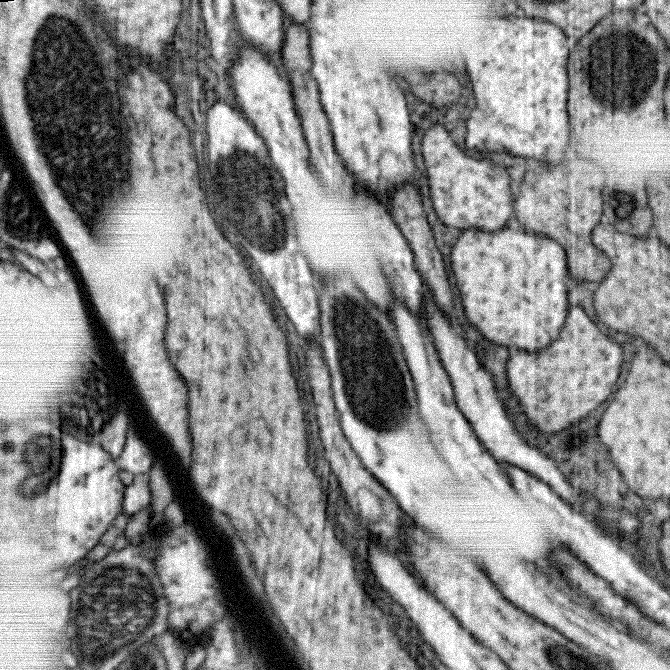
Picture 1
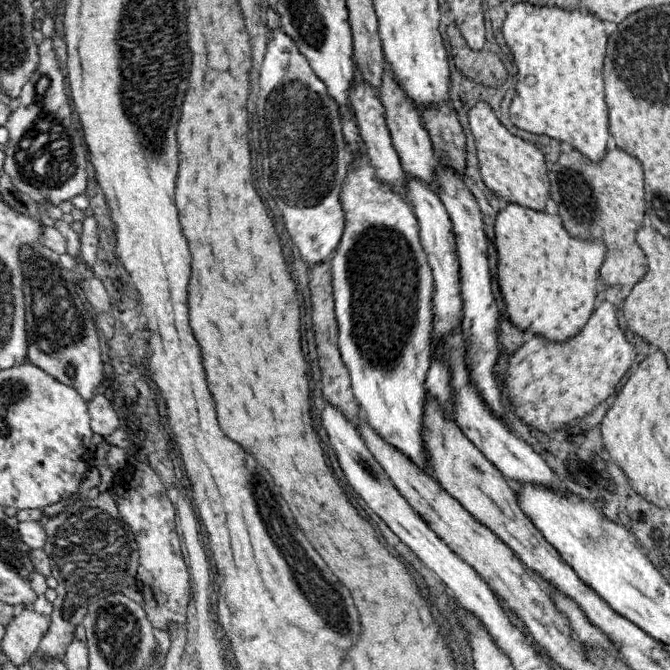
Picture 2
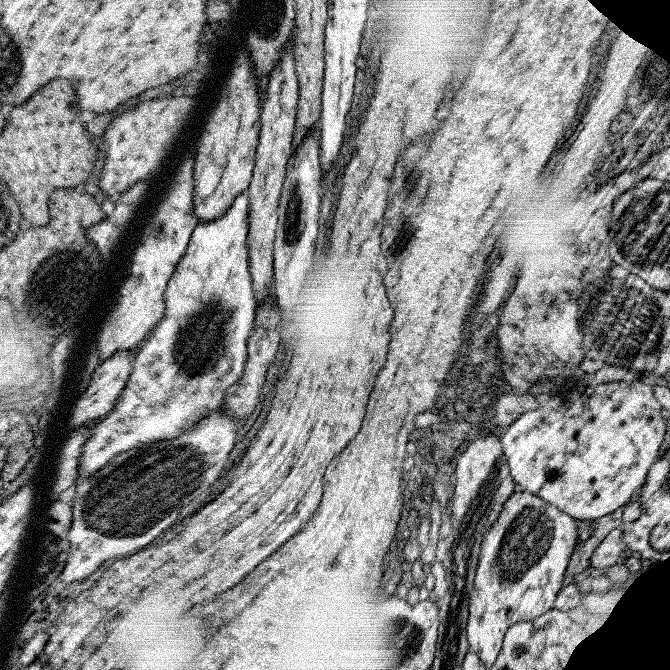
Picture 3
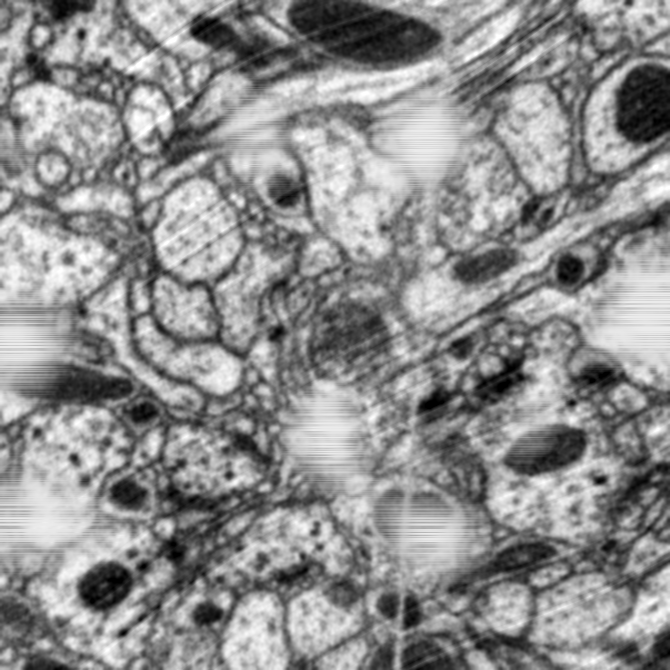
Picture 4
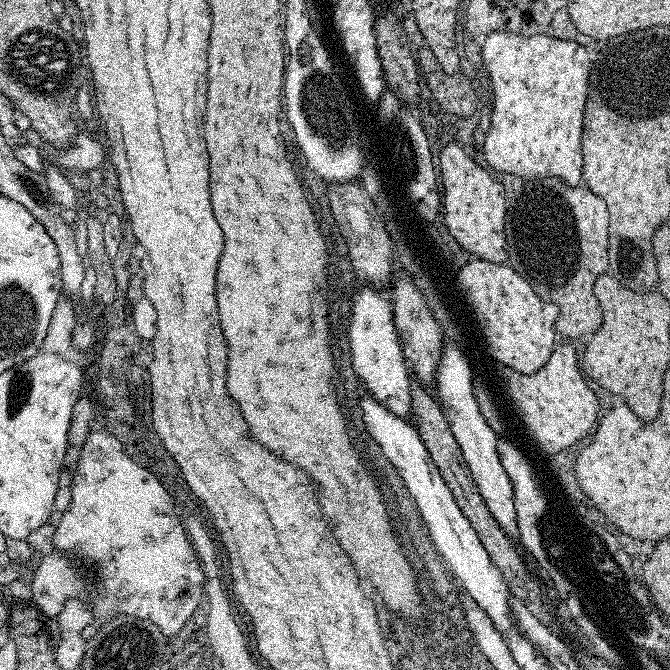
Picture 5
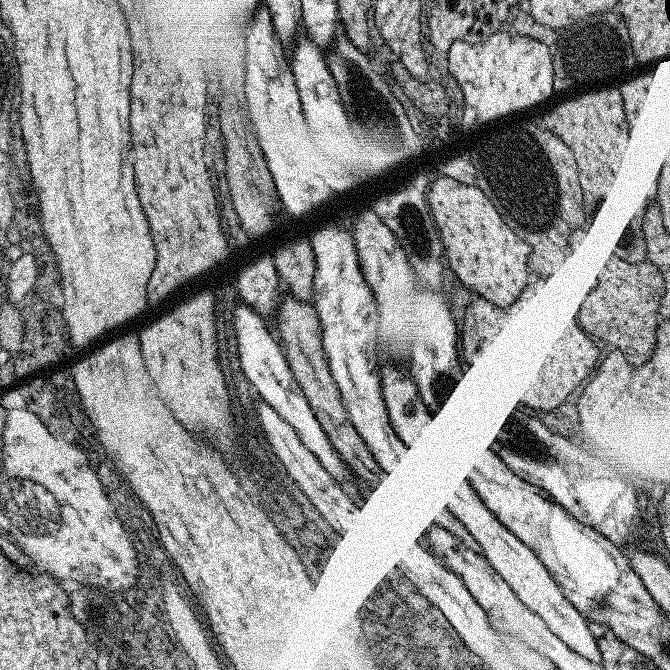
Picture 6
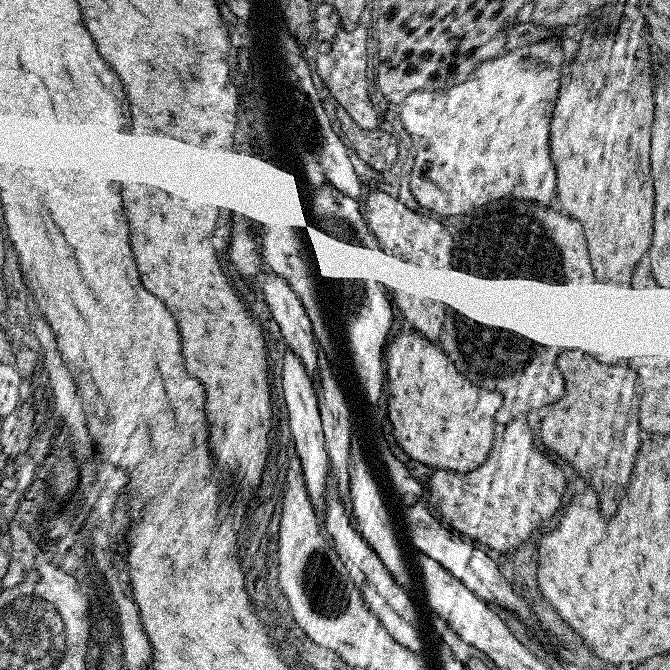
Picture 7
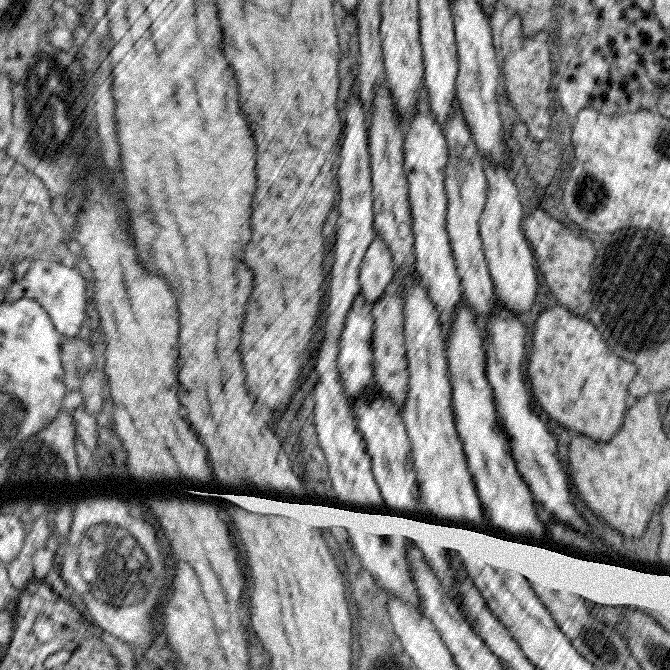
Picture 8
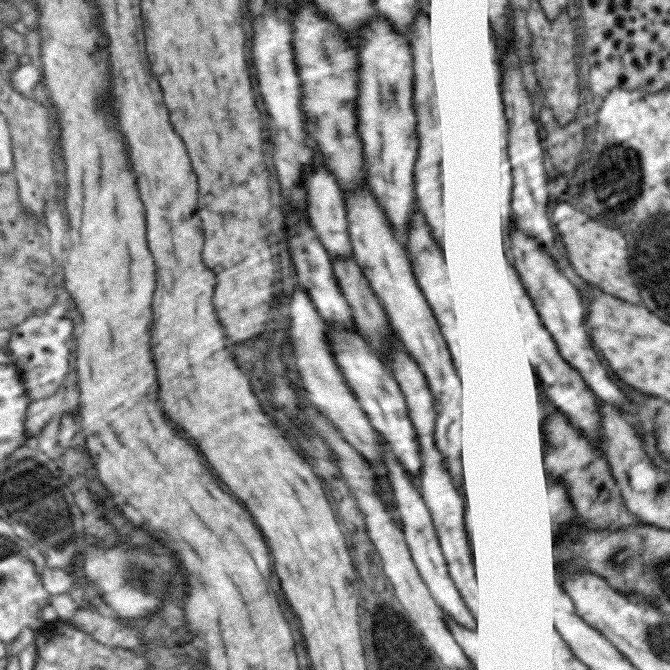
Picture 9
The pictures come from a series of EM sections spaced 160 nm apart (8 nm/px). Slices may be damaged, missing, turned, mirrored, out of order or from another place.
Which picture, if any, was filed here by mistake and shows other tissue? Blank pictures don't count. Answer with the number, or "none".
4

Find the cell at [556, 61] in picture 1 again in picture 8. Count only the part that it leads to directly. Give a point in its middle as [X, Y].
[630, 170]

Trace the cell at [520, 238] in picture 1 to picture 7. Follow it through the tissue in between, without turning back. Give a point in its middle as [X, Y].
[433, 420]

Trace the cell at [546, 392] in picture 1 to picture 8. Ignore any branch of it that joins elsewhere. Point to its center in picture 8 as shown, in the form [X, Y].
[620, 484]

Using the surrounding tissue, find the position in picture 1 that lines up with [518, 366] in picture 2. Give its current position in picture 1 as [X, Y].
[511, 392]

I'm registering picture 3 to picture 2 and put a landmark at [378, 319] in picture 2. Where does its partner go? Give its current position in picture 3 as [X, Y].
[221, 305]

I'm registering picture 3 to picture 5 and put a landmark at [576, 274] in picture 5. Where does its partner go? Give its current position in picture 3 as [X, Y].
[61, 228]

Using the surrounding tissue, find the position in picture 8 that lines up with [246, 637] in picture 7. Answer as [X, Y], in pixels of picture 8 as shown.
[321, 562]

